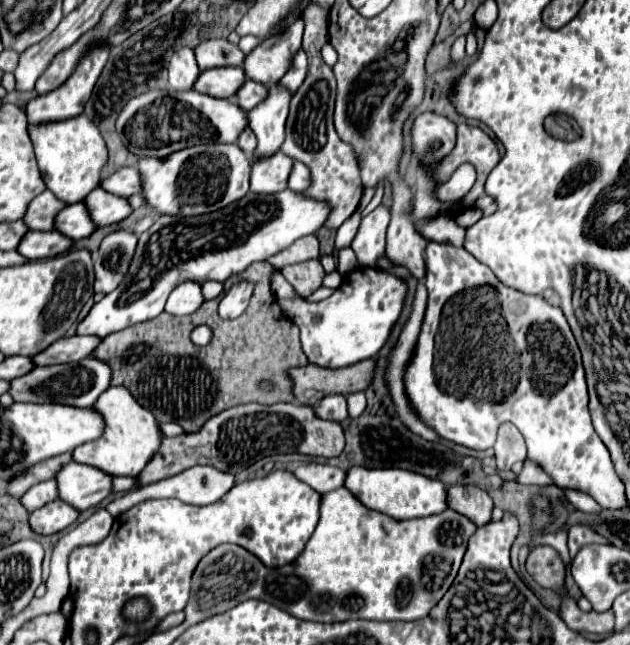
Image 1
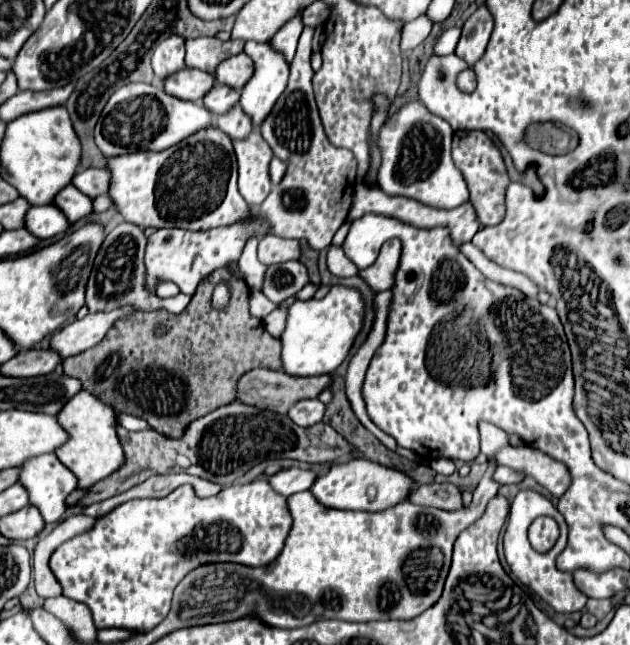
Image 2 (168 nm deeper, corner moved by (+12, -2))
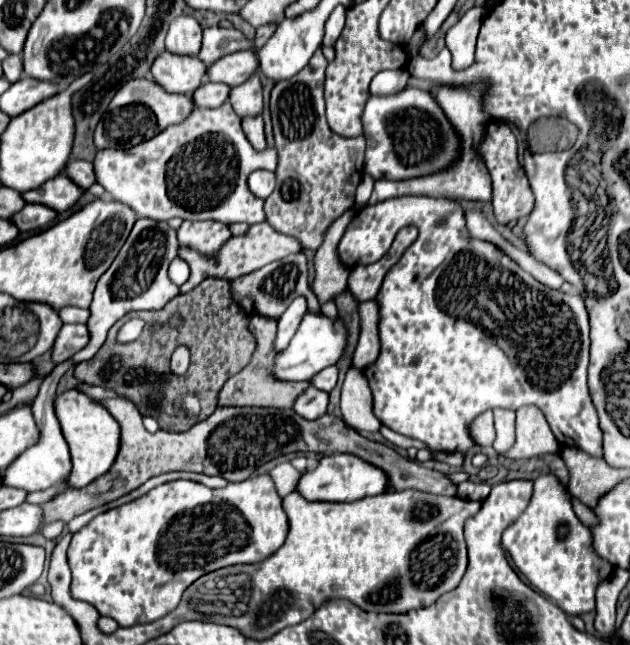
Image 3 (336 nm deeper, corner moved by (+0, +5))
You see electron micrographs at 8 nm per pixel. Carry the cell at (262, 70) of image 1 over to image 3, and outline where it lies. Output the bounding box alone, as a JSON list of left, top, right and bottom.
[208,50,258,86]

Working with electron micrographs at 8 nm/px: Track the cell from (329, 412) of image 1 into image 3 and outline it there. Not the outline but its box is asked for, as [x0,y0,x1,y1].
[294,386,328,420]

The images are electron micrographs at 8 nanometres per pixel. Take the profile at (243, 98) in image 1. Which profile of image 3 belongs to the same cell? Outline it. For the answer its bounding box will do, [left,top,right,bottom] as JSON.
[194,82,230,108]

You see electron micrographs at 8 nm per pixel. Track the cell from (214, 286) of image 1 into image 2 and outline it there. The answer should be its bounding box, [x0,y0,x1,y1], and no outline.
[86,223,190,313]

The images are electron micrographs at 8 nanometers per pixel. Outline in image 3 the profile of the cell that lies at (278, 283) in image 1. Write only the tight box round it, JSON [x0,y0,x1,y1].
[94,102,278,224]

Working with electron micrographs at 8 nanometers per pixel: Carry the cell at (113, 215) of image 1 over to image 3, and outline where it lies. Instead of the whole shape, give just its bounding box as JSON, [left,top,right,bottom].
[22,174,84,212]

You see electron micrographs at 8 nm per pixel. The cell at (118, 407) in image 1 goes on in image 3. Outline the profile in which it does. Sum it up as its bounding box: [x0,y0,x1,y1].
[56,388,120,488]

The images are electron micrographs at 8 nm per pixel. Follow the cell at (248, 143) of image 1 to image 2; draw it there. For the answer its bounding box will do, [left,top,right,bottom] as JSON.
[216,103,252,139]

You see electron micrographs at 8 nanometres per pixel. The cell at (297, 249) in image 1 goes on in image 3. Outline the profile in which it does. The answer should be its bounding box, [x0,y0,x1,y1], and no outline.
[178,222,300,292]

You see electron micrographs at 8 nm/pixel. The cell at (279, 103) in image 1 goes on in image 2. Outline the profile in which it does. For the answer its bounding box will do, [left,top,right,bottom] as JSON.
[240,41,290,127]

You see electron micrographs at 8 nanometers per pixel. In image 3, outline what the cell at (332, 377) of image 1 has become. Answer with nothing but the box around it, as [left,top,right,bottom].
[218,316,310,408]

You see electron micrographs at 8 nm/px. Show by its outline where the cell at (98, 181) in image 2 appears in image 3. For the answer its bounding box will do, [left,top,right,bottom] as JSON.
[66,160,96,190]

